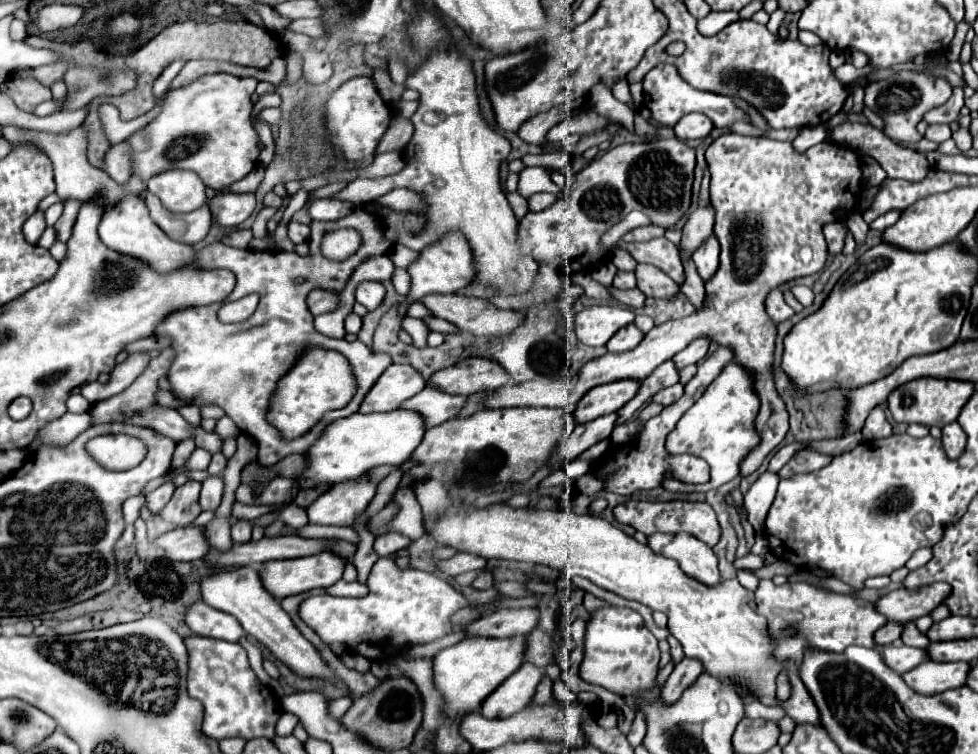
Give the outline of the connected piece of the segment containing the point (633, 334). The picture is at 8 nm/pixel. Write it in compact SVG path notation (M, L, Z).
M629 324L625 328L621 328L609 342L607 342L607 350L611 354L621 354L621 352L629 352L633 350L641 340L643 340L643 332L635 326L635 324Z

